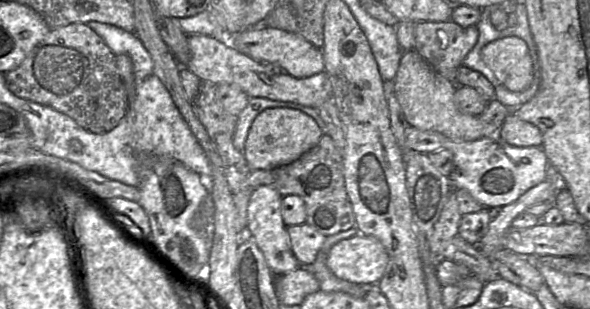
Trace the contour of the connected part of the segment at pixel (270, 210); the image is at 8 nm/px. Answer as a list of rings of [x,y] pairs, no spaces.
[[[261,185],[252,192],[247,208],[247,235],[261,250],[274,275],[284,274],[301,266],[293,254],[287,226],[282,219],[281,200],[282,196],[274,188]]]

